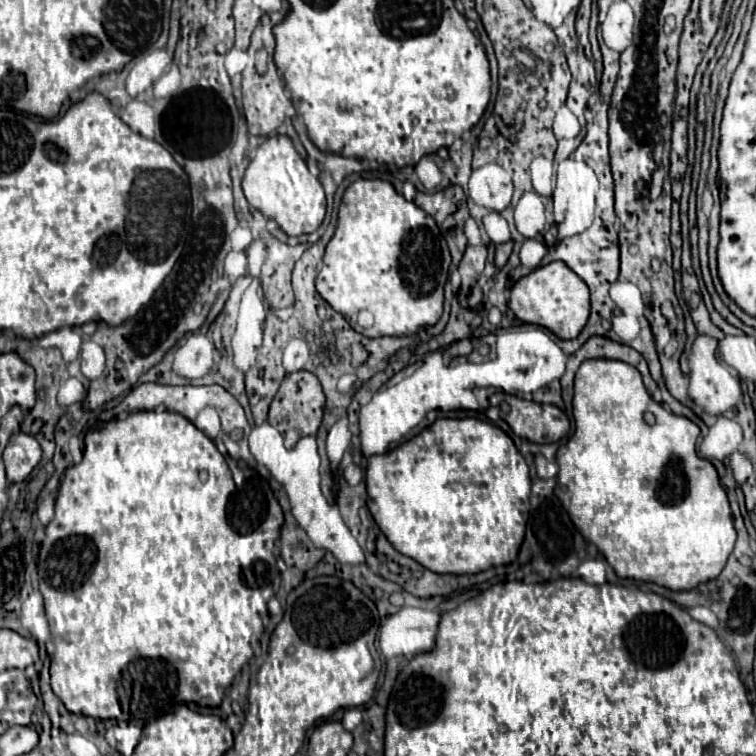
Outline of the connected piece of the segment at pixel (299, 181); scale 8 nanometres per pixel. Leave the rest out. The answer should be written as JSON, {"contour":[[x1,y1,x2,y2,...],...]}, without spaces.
{"contour":[[271,135,261,143,255,159,243,173,243,193,257,211,277,221,289,237,313,233,325,219,325,191,285,135]]}

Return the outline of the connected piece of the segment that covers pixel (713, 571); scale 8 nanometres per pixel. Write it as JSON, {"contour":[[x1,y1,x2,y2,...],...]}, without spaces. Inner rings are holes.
{"contour":[[591,359,591,363,579,367,579,375,575,375,573,417,575,433,557,451,559,473,555,495,567,507,581,535,597,545,619,577,651,581,673,591,695,589,699,583,715,579,733,551,737,533,717,469,695,451,699,427,655,403,643,387,639,371,629,363,613,359],[645,413,655,415,653,425,643,419],[669,469,681,471,681,477,673,483,671,493,659,495,661,481]]}

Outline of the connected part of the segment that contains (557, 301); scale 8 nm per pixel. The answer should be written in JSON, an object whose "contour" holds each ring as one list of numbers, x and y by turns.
{"contour":[[553,261,549,265,537,267,533,273,521,277,513,285,509,307,523,323,545,327,561,339,575,339,587,323,589,291,587,285,565,263]]}

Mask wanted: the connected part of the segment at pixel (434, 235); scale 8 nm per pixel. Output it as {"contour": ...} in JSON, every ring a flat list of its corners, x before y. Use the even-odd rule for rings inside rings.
{"contour":[[357,179,347,187,339,205,339,223,325,249,323,267,317,275,317,291,335,311,345,315,357,333,371,339,401,337,439,321,443,313,443,287,447,281,449,263,451,255,447,243,435,221,423,209,397,193,389,181],[363,309,375,317,375,323,369,329,363,329,357,323,357,315]]}

